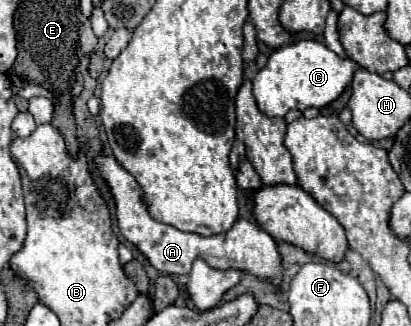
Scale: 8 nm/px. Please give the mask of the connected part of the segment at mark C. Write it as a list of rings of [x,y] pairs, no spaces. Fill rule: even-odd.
[[[301,39],[291,45],[279,47],[253,79],[253,95],[259,109],[269,117],[285,117],[287,111],[307,107],[325,107],[335,101],[351,83],[357,65],[349,57],[339,57],[325,43]]]

